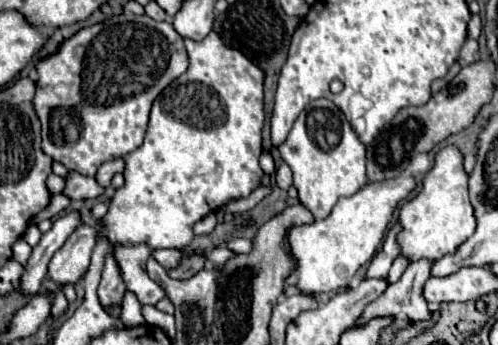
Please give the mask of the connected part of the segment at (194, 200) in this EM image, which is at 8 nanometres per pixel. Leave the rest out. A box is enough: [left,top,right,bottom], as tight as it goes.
[97,30,265,248]

